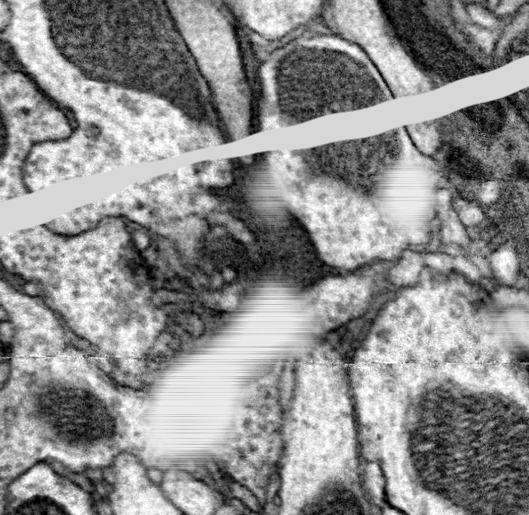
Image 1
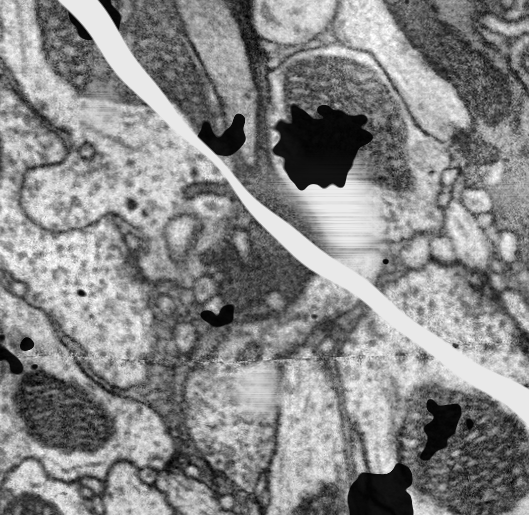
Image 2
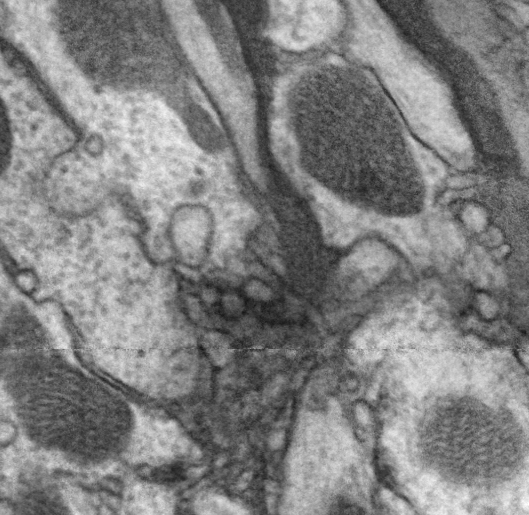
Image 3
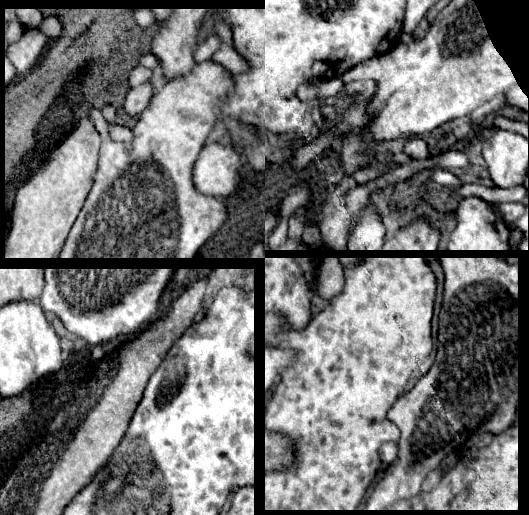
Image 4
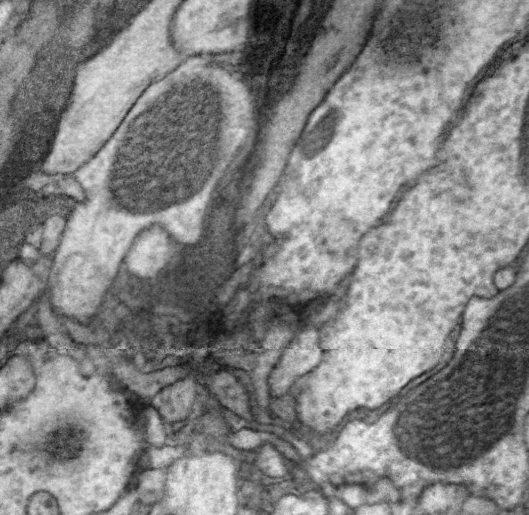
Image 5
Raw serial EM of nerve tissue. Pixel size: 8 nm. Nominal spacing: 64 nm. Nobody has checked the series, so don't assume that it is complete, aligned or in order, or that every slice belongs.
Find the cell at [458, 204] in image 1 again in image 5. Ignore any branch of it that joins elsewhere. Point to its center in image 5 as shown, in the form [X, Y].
[52, 228]

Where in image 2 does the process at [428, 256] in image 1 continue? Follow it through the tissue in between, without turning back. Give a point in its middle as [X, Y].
[443, 250]

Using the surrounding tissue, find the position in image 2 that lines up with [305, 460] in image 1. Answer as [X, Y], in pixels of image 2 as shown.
[292, 453]

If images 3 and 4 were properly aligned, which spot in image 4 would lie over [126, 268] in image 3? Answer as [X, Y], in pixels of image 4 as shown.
[329, 368]

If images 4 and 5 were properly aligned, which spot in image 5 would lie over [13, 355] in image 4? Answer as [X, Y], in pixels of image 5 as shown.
[224, 5]

